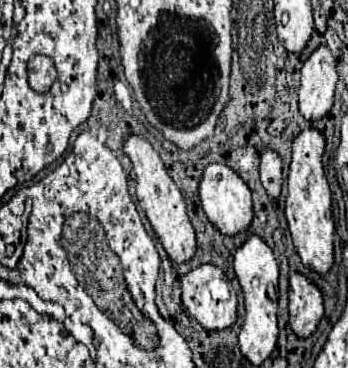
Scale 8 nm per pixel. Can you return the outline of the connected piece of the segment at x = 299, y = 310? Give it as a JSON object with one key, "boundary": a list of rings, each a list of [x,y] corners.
{"boundary":[[[292,272],[288,298],[290,298],[290,328],[300,338],[310,336],[324,316],[322,292],[304,274]]]}

